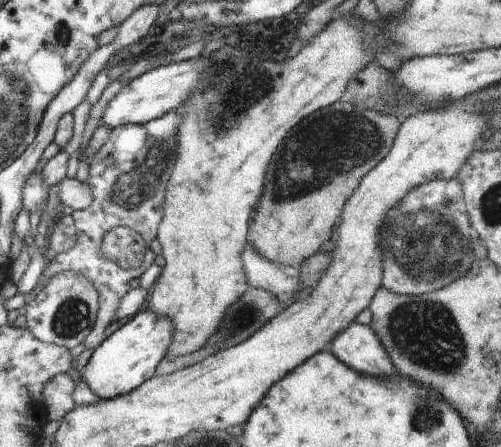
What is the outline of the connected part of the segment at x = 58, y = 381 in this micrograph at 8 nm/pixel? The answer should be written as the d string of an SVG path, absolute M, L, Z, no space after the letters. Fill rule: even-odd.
M57 374L46 384L42 396L45 398L46 410L49 411L49 419L60 422L65 414L74 407L73 392L76 384L69 374Z

